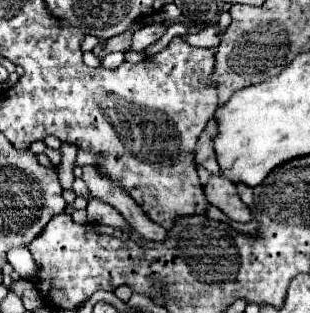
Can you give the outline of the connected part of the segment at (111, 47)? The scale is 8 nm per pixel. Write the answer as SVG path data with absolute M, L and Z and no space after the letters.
M125 31L125 33L109 39L107 47L100 53L99 58L103 59L107 53L113 53L113 51L123 51L123 53L129 51L129 43L131 43L131 39L133 39L133 33L135 33L135 31Z

